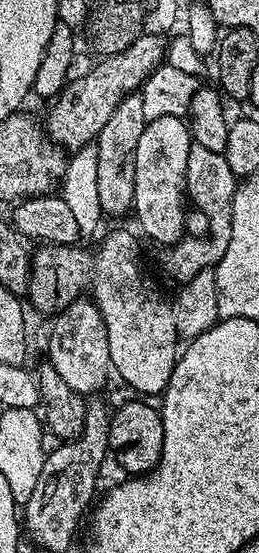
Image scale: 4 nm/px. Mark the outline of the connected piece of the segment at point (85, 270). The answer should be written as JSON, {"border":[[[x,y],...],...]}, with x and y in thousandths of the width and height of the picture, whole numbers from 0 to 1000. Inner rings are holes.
{"border":[[[432,416],[375,448],[371,461],[301,447],[293,441],[158,443],[158,452],[120,461],[100,539],[124,544],[131,559],[212,571],[297,544],[320,533],[309,530],[355,510],[347,539],[409,586],[432,669],[463,675],[467,687],[502,703],[541,711],[529,714],[629,714],[687,646],[672,564],[664,546],[633,541],[629,528],[556,497],[541,483],[541,445],[521,427],[494,416]]]}

